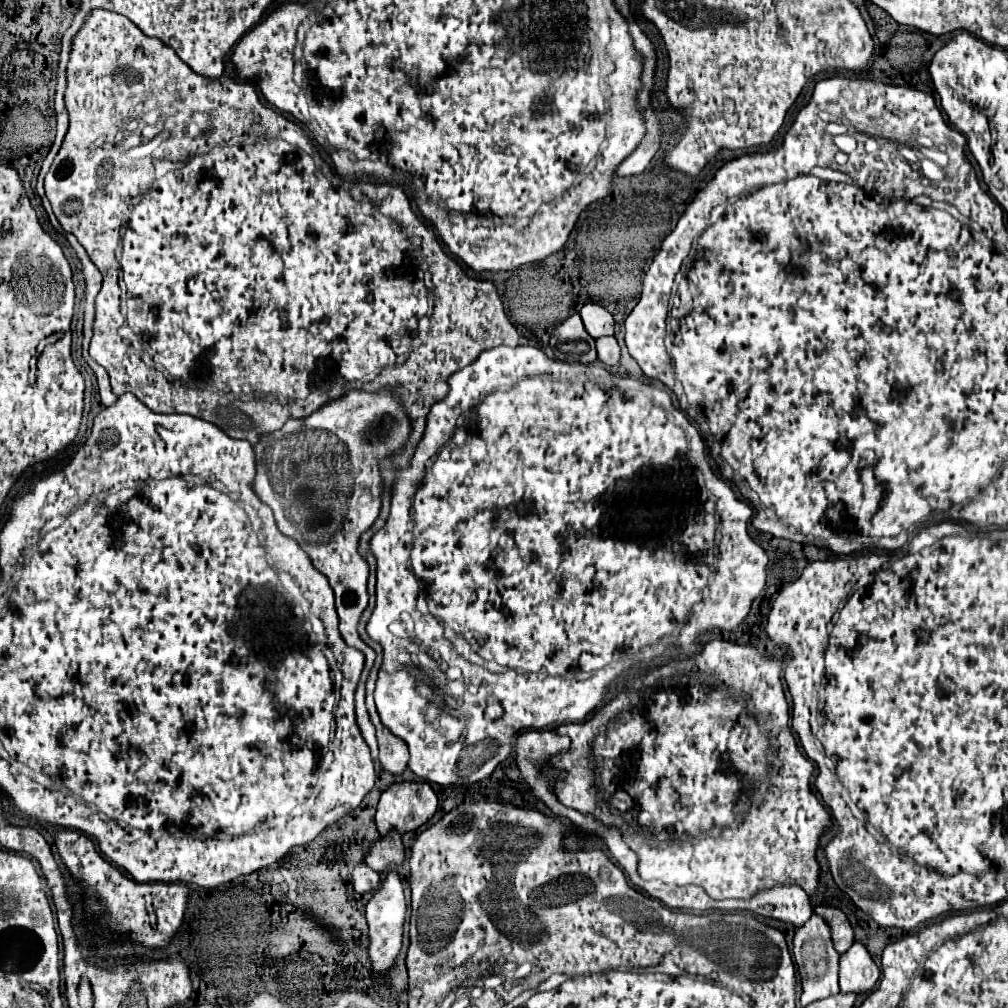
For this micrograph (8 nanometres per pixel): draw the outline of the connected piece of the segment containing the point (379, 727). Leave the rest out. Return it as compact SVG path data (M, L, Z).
M368 684L368 690L370 692L366 692L366 706L368 706L370 720L376 726L376 738L378 738L378 746L380 746L380 758L378 760L380 760L380 764L382 764L382 768L386 772L390 772L394 776L400 776L408 768L408 748L396 736L390 736L386 732L384 724L378 718L378 712L376 712L376 706L374 706L374 698L372 698L374 684Z

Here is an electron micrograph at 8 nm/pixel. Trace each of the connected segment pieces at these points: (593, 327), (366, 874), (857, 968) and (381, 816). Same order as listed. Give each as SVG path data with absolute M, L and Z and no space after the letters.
M586 304L580 310L582 322L586 326L586 332L592 338L602 338L614 334L614 316L600 304Z
M358 864L354 868L354 876L352 876L352 882L354 882L354 890L358 894L368 894L368 892L374 892L378 886L380 886L380 876L366 864Z
M854 942L846 956L840 956L840 990L852 994L868 994L878 982L880 970L870 958L864 944Z
M426 782L392 784L378 802L376 826L380 836L396 830L398 834L414 832L426 824L438 810L438 798Z

